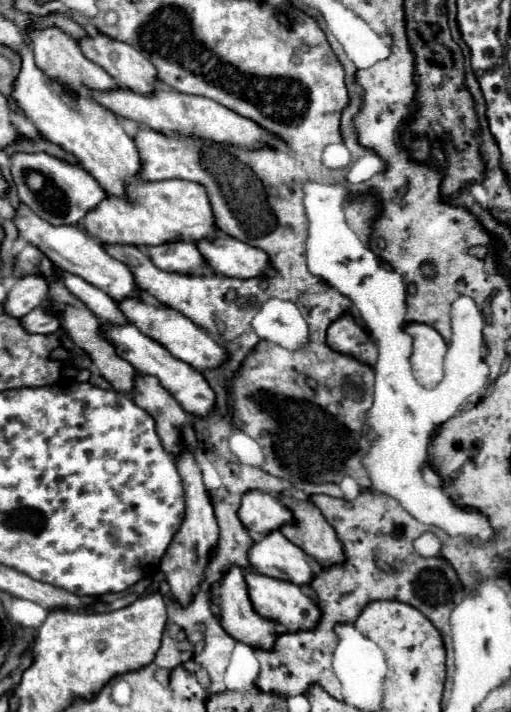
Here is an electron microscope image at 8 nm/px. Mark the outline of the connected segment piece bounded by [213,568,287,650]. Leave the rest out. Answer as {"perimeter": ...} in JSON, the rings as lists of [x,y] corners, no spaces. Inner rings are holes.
{"perimeter":[[[231,568],[227,572],[227,576],[223,576],[223,580],[217,584],[215,588],[215,600],[213,600],[219,608],[219,622],[225,628],[227,634],[231,634],[235,640],[251,646],[251,648],[259,648],[259,650],[273,650],[275,640],[287,632],[287,628],[283,628],[279,622],[275,620],[267,620],[263,616],[259,616],[253,610],[253,604],[249,600],[249,590],[247,590],[247,582],[245,582],[245,574],[241,568]]]}

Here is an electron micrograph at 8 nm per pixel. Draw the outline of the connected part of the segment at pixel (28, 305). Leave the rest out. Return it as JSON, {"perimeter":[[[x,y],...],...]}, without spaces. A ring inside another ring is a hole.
{"perimeter":[[[29,274],[9,288],[9,298],[3,304],[5,312],[15,318],[23,318],[33,308],[41,306],[49,298],[49,280],[43,274]]]}

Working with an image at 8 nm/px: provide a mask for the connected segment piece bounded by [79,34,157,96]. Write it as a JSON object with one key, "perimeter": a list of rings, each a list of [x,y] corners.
{"perimeter":[[[99,34],[95,38],[87,36],[83,40],[79,40],[79,48],[83,50],[83,54],[95,62],[97,66],[101,66],[109,76],[113,76],[123,88],[129,88],[141,96],[151,96],[157,90],[157,70],[155,66],[141,54],[137,52],[133,46],[123,44],[123,42],[115,42],[105,34]]]}

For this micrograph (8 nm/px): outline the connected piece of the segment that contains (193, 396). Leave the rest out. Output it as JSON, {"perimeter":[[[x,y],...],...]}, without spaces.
{"perimeter":[[[103,324],[103,334],[115,344],[117,354],[121,358],[125,358],[129,364],[133,364],[137,368],[137,372],[159,378],[159,382],[175,396],[175,400],[179,400],[179,404],[183,406],[185,412],[199,416],[199,418],[207,418],[211,412],[215,412],[215,392],[209,386],[207,378],[199,370],[195,370],[189,364],[171,356],[171,352],[165,346],[161,346],[159,342],[155,342],[147,334],[139,332],[133,324],[115,326],[115,328]]]}

